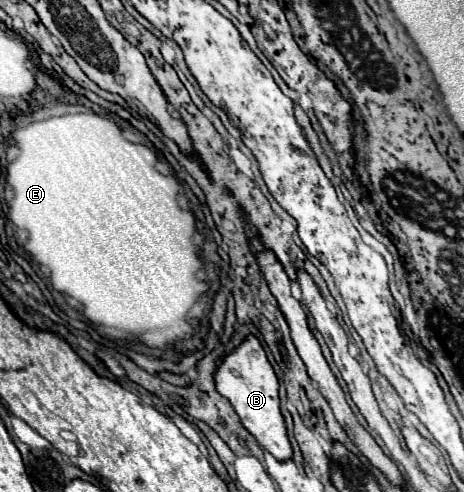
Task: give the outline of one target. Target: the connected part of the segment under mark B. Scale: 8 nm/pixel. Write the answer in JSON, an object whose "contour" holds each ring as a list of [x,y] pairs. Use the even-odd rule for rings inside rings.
{"contour":[[[248,335],[228,355],[220,357],[214,371],[214,383],[216,383],[216,391],[230,401],[242,425],[256,437],[260,447],[270,451],[278,461],[286,461],[292,457],[292,445],[288,441],[286,423],[280,413],[278,379],[256,335]]]}

